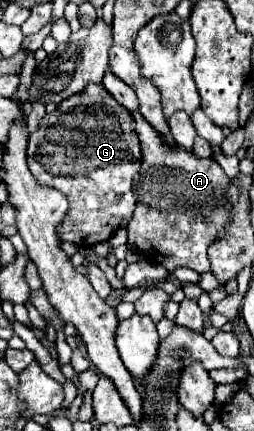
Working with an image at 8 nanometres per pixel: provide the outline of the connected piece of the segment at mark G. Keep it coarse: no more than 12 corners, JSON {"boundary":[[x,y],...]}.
{"boundary":[[102,85],[28,141],[36,181],[70,201],[62,241],[108,241],[136,205],[140,143]]}

